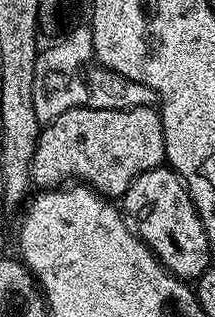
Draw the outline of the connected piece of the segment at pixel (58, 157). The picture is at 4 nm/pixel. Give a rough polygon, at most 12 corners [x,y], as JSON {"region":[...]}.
{"region":[[78,107],[40,130],[31,182],[115,201],[164,166],[155,107]]}

